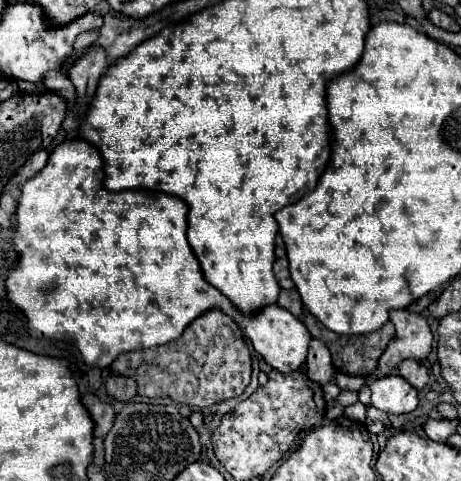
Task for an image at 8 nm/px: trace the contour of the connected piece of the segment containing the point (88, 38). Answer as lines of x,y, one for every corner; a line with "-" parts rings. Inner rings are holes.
97,30
91,32
83,32
77,36
74,42
74,50
77,55
81,55
84,49
92,45
99,37
99,32

